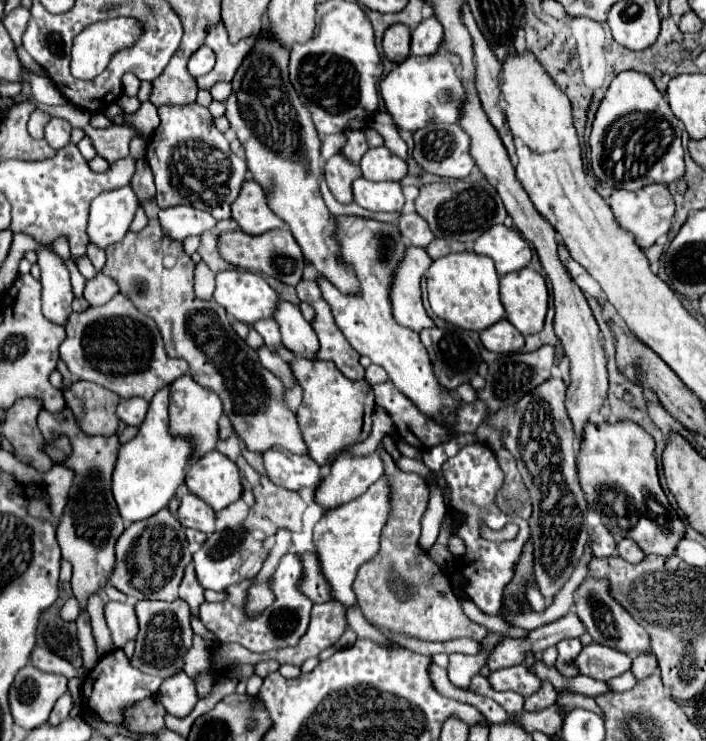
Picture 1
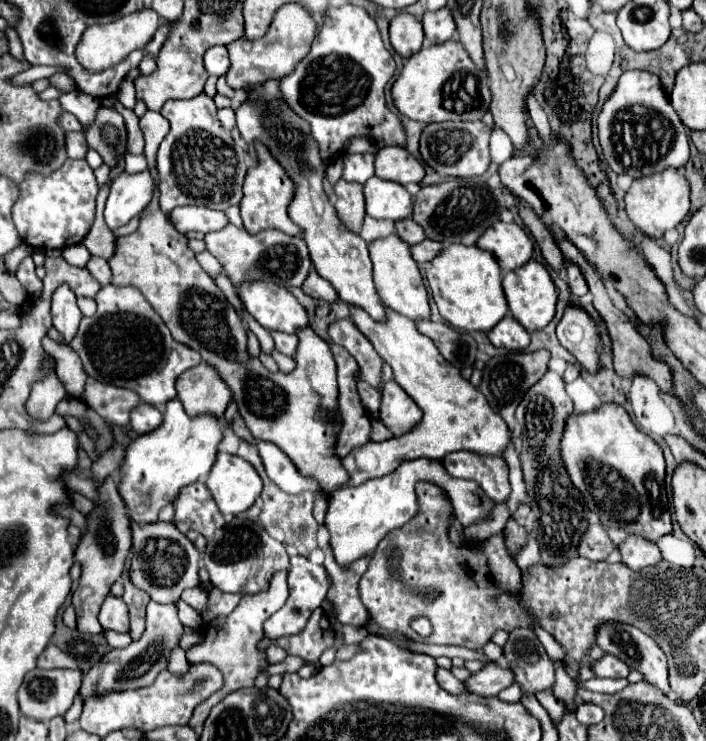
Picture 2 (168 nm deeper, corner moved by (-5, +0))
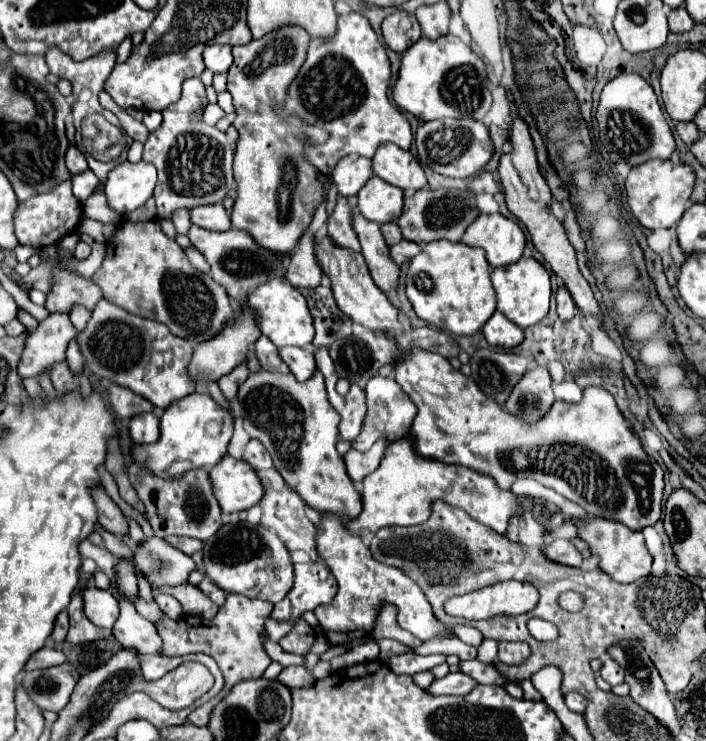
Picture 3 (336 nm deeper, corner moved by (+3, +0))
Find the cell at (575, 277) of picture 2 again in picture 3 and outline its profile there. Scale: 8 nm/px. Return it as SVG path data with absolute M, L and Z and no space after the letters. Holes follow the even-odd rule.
M560 286L556 292L556 304L558 304L558 316L562 320L572 320L572 316L576 316L576 304L568 292L566 286Z

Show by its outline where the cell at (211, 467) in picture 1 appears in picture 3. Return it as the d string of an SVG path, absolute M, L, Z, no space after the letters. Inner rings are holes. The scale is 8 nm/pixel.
M228 454L210 470L210 484L222 512L246 510L264 494L254 468Z

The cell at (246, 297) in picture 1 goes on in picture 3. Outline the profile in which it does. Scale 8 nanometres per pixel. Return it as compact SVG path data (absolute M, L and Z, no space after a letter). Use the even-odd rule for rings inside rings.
M282 278L270 280L250 292L248 308L256 314L256 324L260 332L268 336L276 346L308 346L314 338L312 316L308 312L304 296L298 292L298 288L290 286Z

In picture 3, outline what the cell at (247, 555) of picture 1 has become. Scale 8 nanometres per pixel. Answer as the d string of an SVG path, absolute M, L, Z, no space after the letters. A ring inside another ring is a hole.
M224 524L212 538L206 540L202 554L206 568L204 574L224 592L262 598L276 604L292 588L292 562L288 558L288 550L274 532L260 524Z

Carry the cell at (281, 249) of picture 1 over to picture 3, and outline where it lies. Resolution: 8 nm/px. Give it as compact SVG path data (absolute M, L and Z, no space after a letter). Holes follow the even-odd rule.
M192 226L188 232L190 242L206 256L208 264L212 266L212 278L226 288L228 296L232 300L236 300L240 306L246 304L246 296L248 292L252 292L252 288L270 282L272 278L282 276L282 270L288 266L290 256L288 254L278 254L278 252L270 252L266 248L262 248L256 240L252 240L252 236L244 230L226 230L226 232L212 232L212 230L204 230L200 226Z

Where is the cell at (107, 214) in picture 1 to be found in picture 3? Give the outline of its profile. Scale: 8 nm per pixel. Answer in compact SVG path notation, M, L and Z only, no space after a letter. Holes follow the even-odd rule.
M124 162L116 166L106 180L108 206L118 214L134 212L144 206L156 186L156 168L148 162Z

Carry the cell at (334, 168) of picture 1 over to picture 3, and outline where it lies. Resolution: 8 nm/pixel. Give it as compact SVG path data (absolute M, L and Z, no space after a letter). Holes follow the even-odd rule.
M338 196L334 212L328 216L328 234L338 246L358 252L360 244L352 228L352 216L354 214L352 214L352 206L348 204L348 198Z

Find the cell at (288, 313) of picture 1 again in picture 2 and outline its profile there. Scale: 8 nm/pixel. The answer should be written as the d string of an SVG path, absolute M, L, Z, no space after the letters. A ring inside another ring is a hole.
M158 194L146 208L146 214L140 218L140 226L134 234L122 236L116 240L116 252L108 260L112 270L112 284L116 286L134 286L142 292L142 296L150 302L150 306L156 310L156 314L166 322L176 342L182 342L202 354L202 360L208 362L218 370L222 380L232 390L234 400L238 402L238 410L242 418L246 420L246 426L250 428L252 436L256 440L266 440L276 444L298 468L302 476L308 476L320 484L320 488L330 494L336 488L342 488L350 476L342 466L342 460L336 456L336 436L340 432L342 420L336 416L330 418L328 412L338 410L338 386L336 386L336 362L332 358L328 342L324 342L320 336L314 334L312 328L304 328L298 332L300 344L298 344L295 361L296 368L290 374L265 373L265 367L260 360L250 358L244 348L244 326L242 318L238 316L236 308L228 304L220 288L214 284L214 280L202 270L202 266L196 260L196 254L186 246L186 236L176 232L176 228L170 224L170 220L160 212L158 206Z

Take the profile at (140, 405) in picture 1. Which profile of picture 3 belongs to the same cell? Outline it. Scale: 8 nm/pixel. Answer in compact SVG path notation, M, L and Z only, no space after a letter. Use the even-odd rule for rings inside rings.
M144 412L144 414L136 414L130 424L128 424L128 432L130 432L130 438L132 442L138 442L138 444L150 444L150 442L156 442L158 436L160 436L160 420L158 420L158 414L154 412Z

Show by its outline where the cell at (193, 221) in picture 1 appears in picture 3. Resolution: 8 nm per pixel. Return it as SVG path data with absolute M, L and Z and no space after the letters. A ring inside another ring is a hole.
M210 204L204 208L192 208L190 210L190 220L192 224L206 228L206 230L228 230L230 228L230 214L226 212L224 216L224 206L222 204Z

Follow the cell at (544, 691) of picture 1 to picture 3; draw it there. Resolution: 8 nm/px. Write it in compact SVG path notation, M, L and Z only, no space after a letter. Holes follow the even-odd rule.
M498 642L498 662L506 666L518 666L530 656L530 646L526 642Z

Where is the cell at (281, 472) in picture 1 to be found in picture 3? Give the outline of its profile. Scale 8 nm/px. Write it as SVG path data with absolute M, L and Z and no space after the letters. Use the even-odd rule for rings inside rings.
M250 440L246 450L244 450L244 460L254 468L254 470L270 470L274 468L272 458L268 456L266 448L258 440Z

